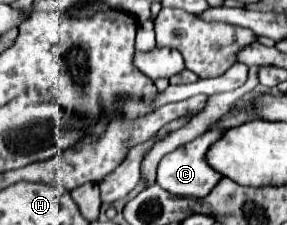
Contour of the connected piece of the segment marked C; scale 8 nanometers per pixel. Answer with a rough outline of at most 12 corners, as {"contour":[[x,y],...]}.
{"contour":[[222,130],[166,154],[156,184],[204,198],[222,178],[204,156]]}

